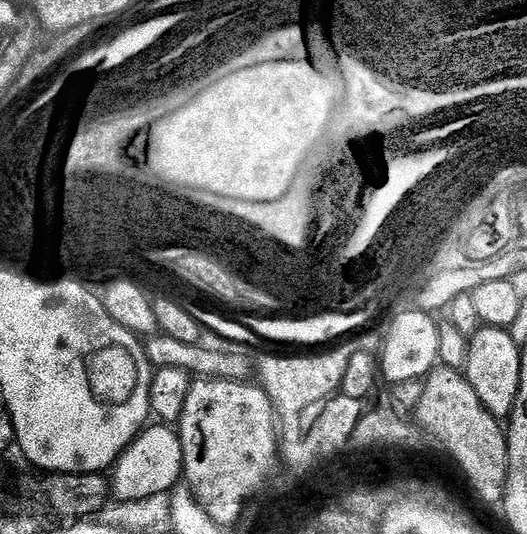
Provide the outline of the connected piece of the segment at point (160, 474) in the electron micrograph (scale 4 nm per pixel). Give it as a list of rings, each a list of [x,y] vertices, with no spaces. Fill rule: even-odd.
[[[153,425],[149,429],[147,427],[144,431],[141,431],[140,435],[128,445],[124,452],[121,453],[120,459],[113,465],[112,474],[114,474],[114,478],[112,482],[110,480],[110,488],[112,484],[115,496],[113,499],[117,503],[140,501],[158,493],[169,493],[176,488],[183,477],[184,455],[182,454],[179,433],[169,425]]]

